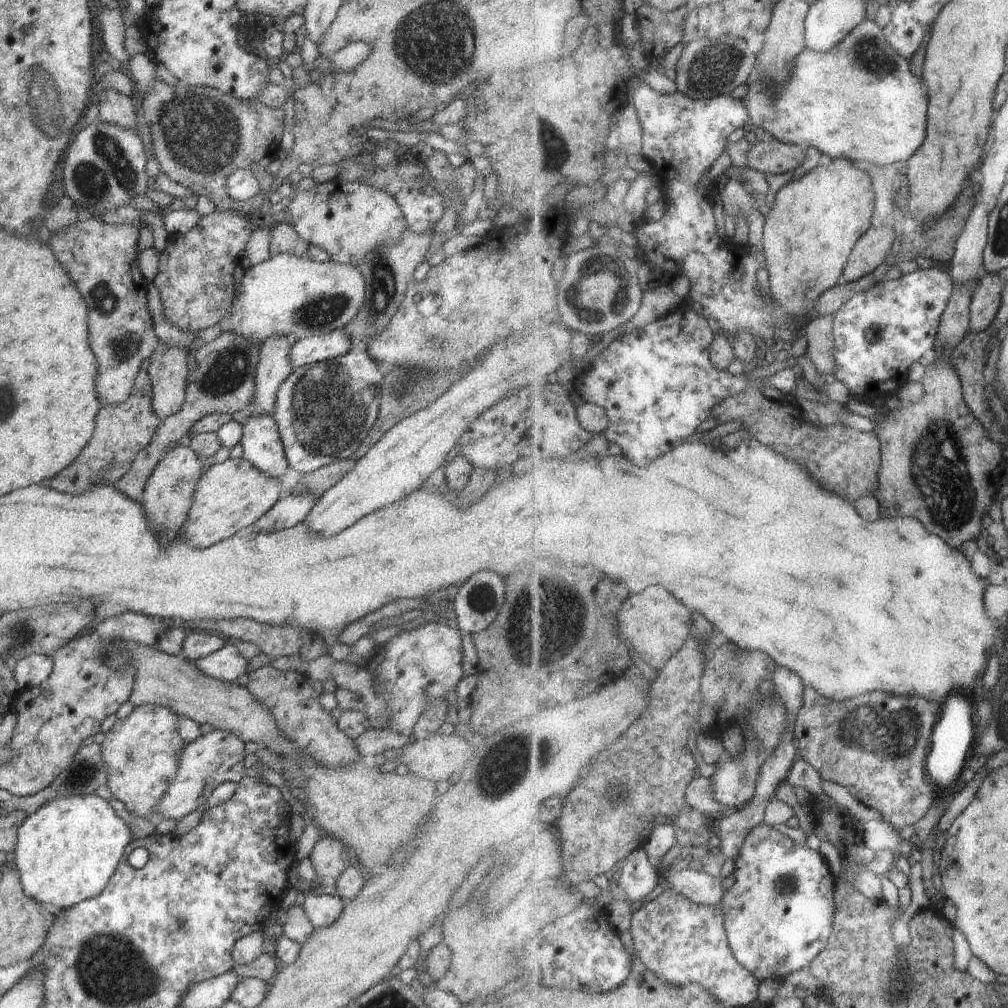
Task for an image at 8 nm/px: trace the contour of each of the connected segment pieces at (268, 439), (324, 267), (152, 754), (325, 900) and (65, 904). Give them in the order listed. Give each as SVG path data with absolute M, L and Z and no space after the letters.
M271 414L250 415L242 426L240 444L244 450L243 458L270 478L280 479L291 472Z
M281 253L266 262L250 266L240 284L235 286L235 298L228 314L220 320L221 332L234 332L262 346L270 336L288 336L292 342L346 328L360 312L365 300L366 280L356 266L340 262L321 262L306 256Z
M152 704L139 705L106 732L102 742L102 758L108 766L107 789L124 803L135 816L157 823L156 806L176 776L182 744L178 734L177 715L168 708Z
M311 892L304 899L306 901L301 908L314 929L326 928L326 926L334 924L340 918L342 910L344 910L344 901L338 896L318 896L318 894Z
M95 794L68 796L52 800L35 814L28 815L17 833L17 844L10 856L9 866L15 868L23 892L52 910L65 910L77 903L96 898L110 884L120 858L133 840L131 828L120 818L109 802Z

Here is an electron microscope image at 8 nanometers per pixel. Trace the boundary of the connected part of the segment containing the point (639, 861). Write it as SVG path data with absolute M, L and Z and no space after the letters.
M644 848L636 850L623 863L620 882L627 900L631 903L642 901L656 888L660 882L660 873L656 872L650 864L649 856Z

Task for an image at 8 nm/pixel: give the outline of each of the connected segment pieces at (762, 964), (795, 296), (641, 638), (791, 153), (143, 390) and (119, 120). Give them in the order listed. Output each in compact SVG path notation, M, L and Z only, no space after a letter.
M760 824L748 836L742 854L736 859L734 875L736 882L729 888L730 892L720 908L725 914L731 948L739 962L761 982L782 980L792 972L811 967L816 958L828 949L835 930L838 878L832 873L826 858L820 852L794 842L790 836L778 832L776 828Z
M837 158L842 159L838 162L831 163L827 167L817 167L809 171L804 176L800 177L797 180L791 180L785 187L780 189L776 194L774 206L771 209L771 212L765 219L764 227L765 233L763 234L763 250L767 257L766 268L771 275L771 300L776 300L788 314L794 316L795 321L805 324L807 322L807 314L811 311L812 304L818 302L822 298L822 294L827 293L828 290L839 286L843 279L842 274L848 266L848 260L850 260L850 254L852 250L856 248L856 244L860 242L860 238L864 234L868 233L868 230L871 230L872 218L874 218L874 210L876 210L876 192L874 192L874 180L872 180L872 173L864 172L860 168L856 168L857 164L854 164L852 160L846 160L846 158Z
M652 586L652 590L636 594L626 602L624 612L620 614L620 626L621 632L624 632L623 637L630 640L640 657L662 671L687 646L688 640L692 639L692 610L666 588Z
M777 137L762 141L750 150L748 167L760 173L784 174L796 170L808 160L802 146L780 141Z
M141 370L141 379L132 388L130 396L121 404L103 405L96 416L94 434L89 444L65 470L54 476L50 486L68 494L82 494L92 484L106 482L117 483L128 473L136 456L150 445L156 430L160 428L161 419L152 408L152 386L148 373Z
M104 90L106 95L97 106L100 108L100 115L97 120L101 122L110 122L110 124L118 124L124 126L134 133L138 133L137 114L132 104L132 98L116 92L116 90Z

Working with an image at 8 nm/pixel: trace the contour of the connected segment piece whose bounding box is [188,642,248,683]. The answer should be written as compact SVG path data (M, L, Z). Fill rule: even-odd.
M228 642L221 650L208 653L207 656L200 656L194 660L188 660L196 666L202 674L225 682L235 683L236 678L244 676L248 672L248 661L238 652L234 643Z

